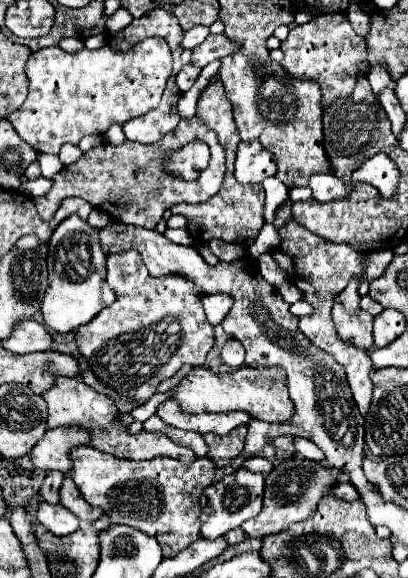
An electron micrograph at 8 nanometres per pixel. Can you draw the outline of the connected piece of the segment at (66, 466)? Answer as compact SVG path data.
M54 428L46 430L42 440L32 448L30 458L40 472L70 472L72 460L68 452L76 446L88 446L88 432L80 428Z

